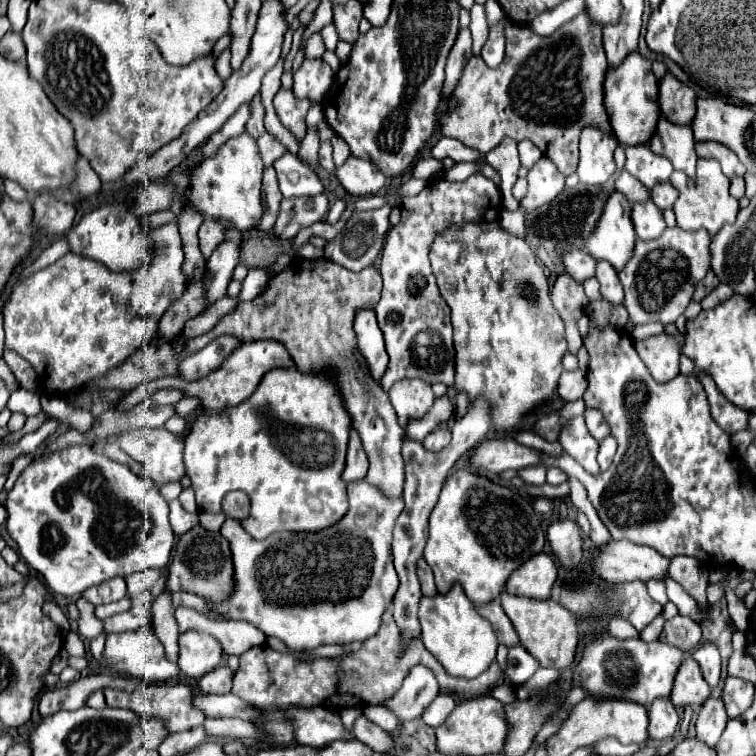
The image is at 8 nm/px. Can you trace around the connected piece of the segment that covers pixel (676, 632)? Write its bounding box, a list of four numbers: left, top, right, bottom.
[660,615,702,651]

